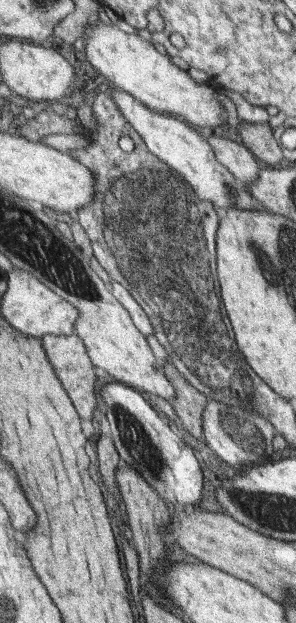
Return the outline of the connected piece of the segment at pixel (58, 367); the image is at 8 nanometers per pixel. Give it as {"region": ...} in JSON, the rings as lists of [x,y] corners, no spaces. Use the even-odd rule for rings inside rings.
{"region":[[[76,333],[69,335],[47,334],[41,340],[48,359],[55,369],[55,374],[65,385],[66,391],[70,393],[71,401],[74,402],[79,414],[85,413],[85,411],[91,413],[97,405],[97,393],[95,393],[97,375],[95,375],[95,367],[91,363],[86,345],[83,344],[81,337]]]}

